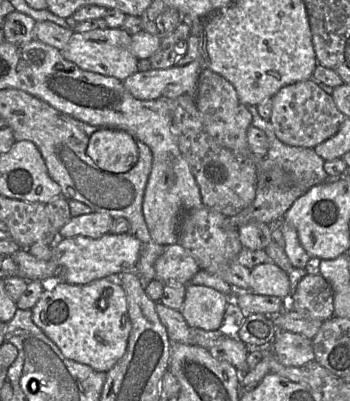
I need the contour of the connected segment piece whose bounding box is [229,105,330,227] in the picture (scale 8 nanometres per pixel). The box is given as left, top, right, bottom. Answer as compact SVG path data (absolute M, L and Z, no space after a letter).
M255 105L247 106L252 114L252 125L265 132L269 149L266 159L278 165L281 169L271 168L269 173L259 173L258 187L255 199L252 204L243 209L240 213L233 217L229 217L230 222L238 227L251 222L263 222L269 224L275 220L283 219L286 211L291 207L294 201L305 194L314 185L326 182L330 179L325 172L323 165L324 160L310 147L295 147L281 142L273 130L270 120L262 118Z

